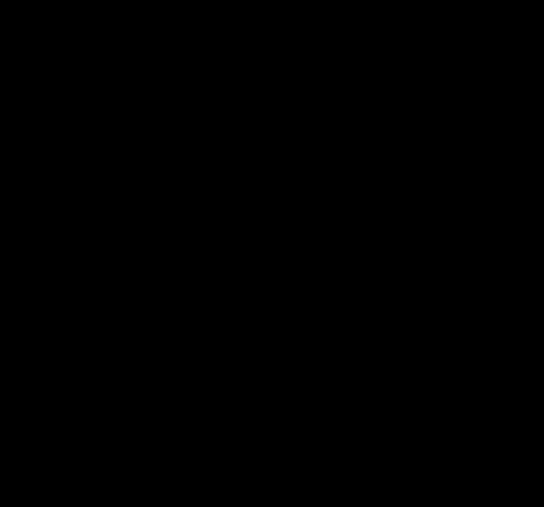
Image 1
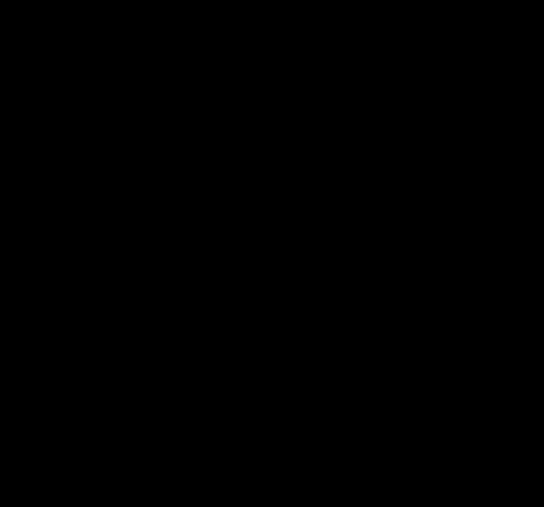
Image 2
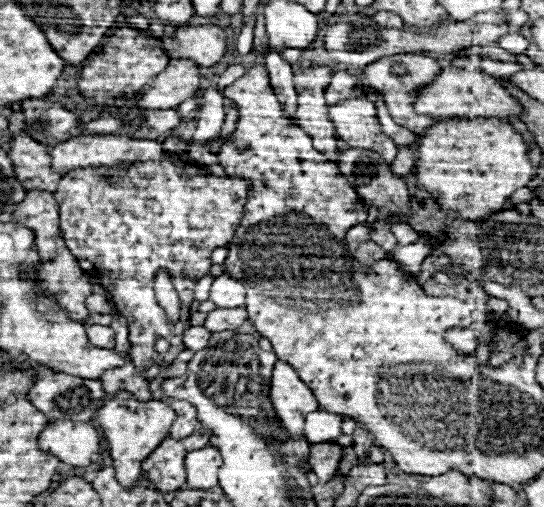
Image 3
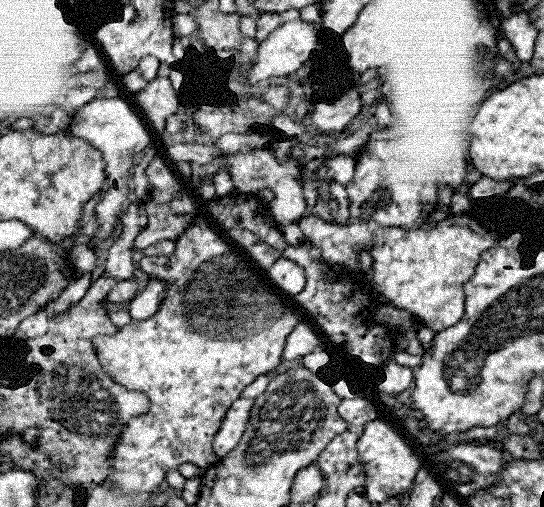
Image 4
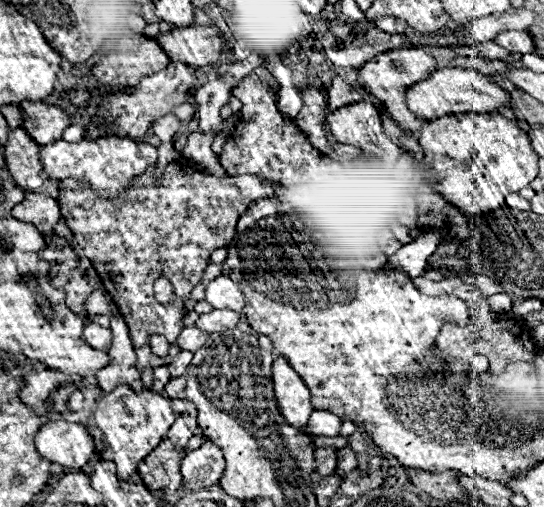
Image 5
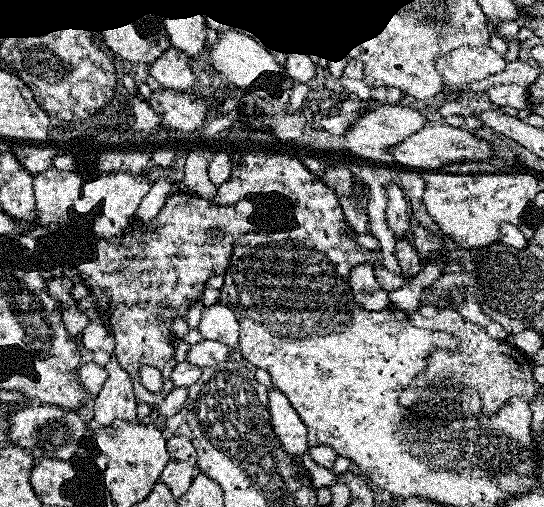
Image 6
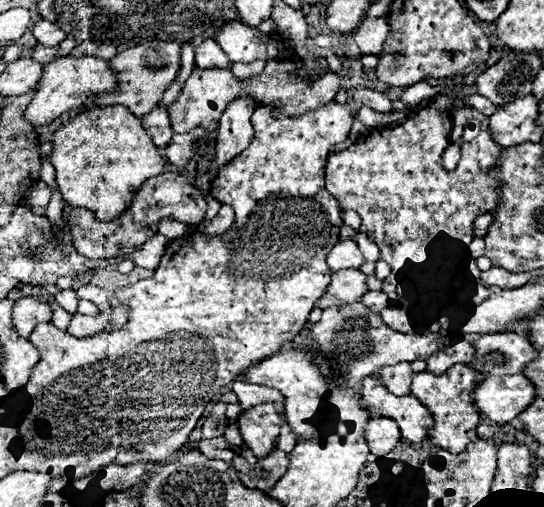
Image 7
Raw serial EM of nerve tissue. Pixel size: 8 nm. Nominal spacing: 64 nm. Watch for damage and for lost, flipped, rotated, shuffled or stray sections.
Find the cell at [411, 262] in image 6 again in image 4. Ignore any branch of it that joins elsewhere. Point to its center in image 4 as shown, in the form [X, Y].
[55, 384]

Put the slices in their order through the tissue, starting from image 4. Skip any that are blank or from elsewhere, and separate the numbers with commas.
4, 6, 5, 3, 7

